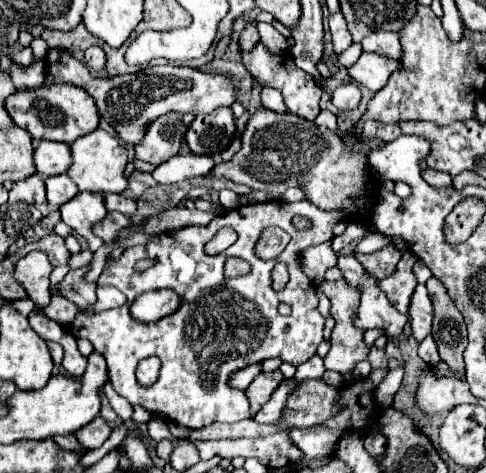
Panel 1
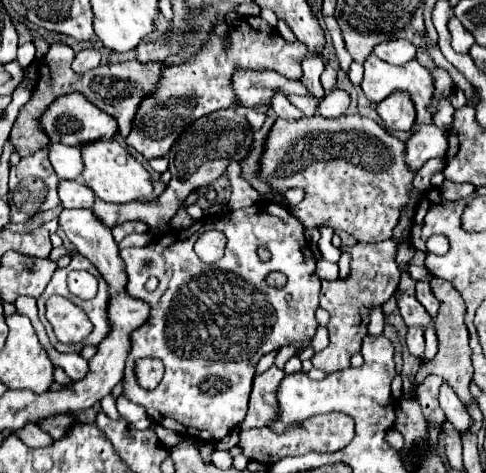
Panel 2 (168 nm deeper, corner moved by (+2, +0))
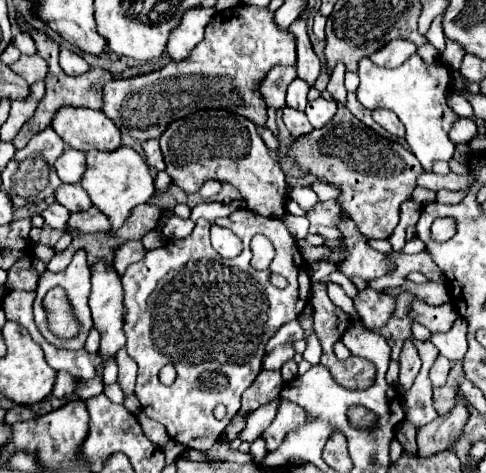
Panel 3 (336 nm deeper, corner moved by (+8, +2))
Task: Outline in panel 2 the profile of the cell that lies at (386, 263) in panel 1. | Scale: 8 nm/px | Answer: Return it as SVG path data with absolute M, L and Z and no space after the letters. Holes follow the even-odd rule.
M384 240L378 244L354 244L348 248L340 248L342 252L352 254L352 270L348 278L338 278L334 282L321 280L320 307L330 312L328 332L330 332L330 344L314 354L312 364L314 368L332 374L338 370L350 368L350 358L360 352L362 338L368 334L368 322L370 322L370 310L374 306L382 306L396 290L400 282L400 268L396 264L394 254L394 240Z

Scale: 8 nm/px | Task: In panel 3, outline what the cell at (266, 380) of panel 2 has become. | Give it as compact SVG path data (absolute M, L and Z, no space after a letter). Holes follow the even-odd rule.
M262 370L256 380L252 382L252 386L242 394L242 414L248 414L252 410L256 410L262 404L268 404L270 400L280 396L280 390L284 388L284 380L280 376L280 372L272 372L272 370Z

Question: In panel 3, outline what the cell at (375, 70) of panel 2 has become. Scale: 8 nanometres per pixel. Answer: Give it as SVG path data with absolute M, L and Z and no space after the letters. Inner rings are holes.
M414 54L402 66L388 70L372 64L370 58L362 58L358 62L358 76L360 76L358 86L360 104L368 110L386 108L396 112L396 116L406 128L406 142L426 172L432 170L434 160L446 160L446 162L452 160L454 144L448 132L460 116L454 114L446 102L452 76L442 62L436 60L432 64L424 64L424 60L418 54Z

